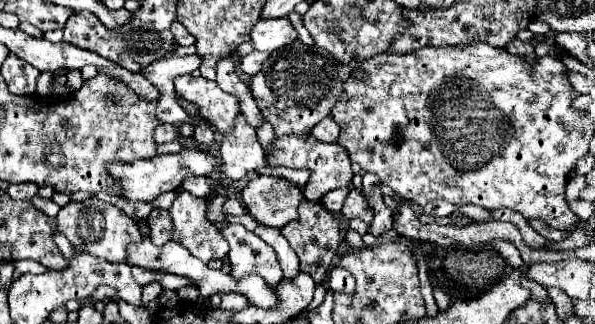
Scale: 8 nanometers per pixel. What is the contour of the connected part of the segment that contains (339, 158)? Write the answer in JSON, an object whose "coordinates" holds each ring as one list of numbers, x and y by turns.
{"coordinates":[[296,136,276,138,270,144,270,152,266,152,264,156,266,156,266,162,272,164,272,168,286,166,286,168,308,170,310,178,304,186,304,198,310,202,318,202,324,196,324,192,330,192,336,188,348,188,352,182,352,176,354,176,352,168,350,168,348,152,340,144,324,144,324,142,318,142,314,136,308,136,308,138,296,138]]}

